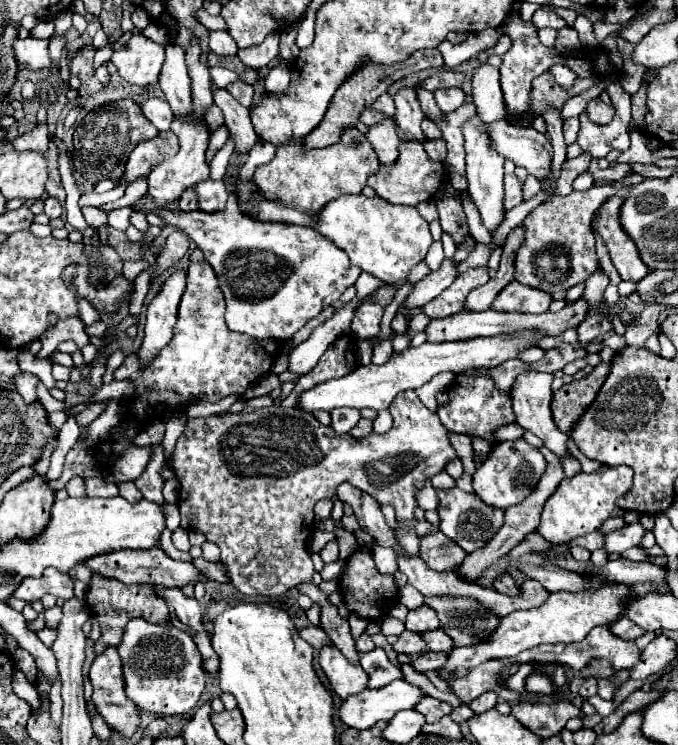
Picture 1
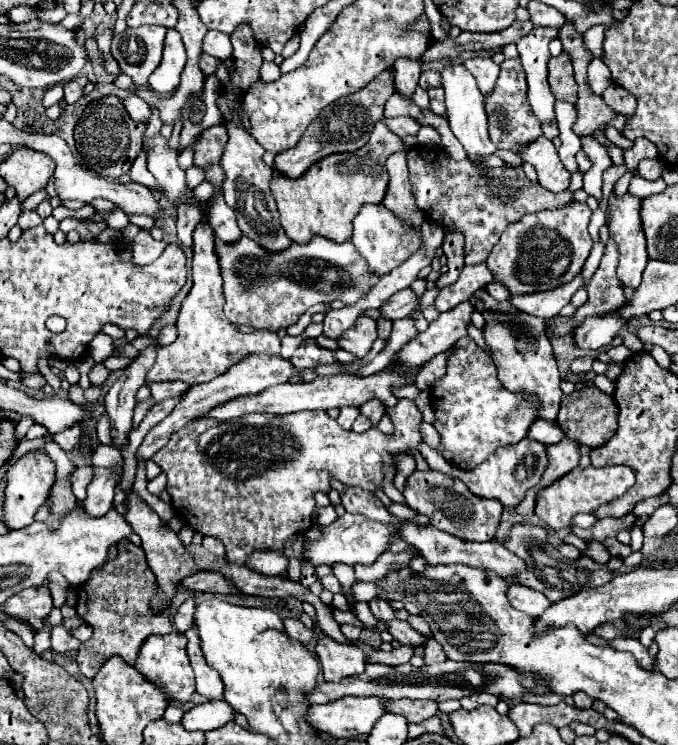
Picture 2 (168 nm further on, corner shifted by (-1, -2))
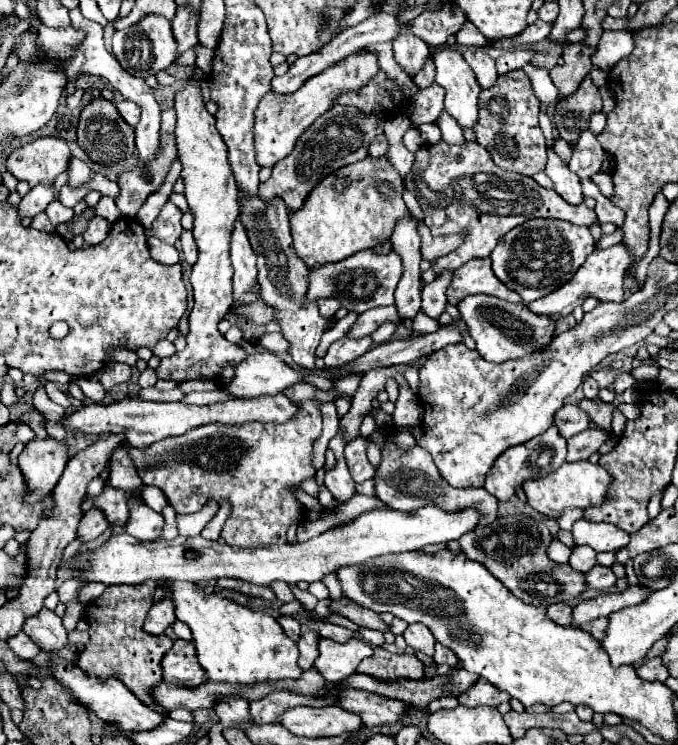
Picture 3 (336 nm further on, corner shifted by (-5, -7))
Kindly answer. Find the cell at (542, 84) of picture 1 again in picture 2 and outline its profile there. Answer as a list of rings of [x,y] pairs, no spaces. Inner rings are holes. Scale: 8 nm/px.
[[[560,54],[558,58],[550,58],[548,62],[548,84],[552,88],[552,94],[556,100],[562,102],[576,102],[576,92],[578,92],[578,84],[574,80],[574,72],[572,72],[572,62],[568,58],[568,54]]]

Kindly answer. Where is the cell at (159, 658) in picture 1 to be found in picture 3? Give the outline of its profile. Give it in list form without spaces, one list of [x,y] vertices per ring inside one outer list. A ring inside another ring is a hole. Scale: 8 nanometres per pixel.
[[[176,639],[168,655],[164,655],[162,669],[164,669],[164,681],[176,685],[196,687],[206,679],[206,671],[200,667],[192,643],[182,639]]]

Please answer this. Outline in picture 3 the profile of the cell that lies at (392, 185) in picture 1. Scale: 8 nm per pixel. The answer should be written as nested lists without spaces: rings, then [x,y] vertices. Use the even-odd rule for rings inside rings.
[[[438,141],[436,145],[420,147],[420,151],[416,151],[412,171],[406,175],[404,183],[406,189],[418,199],[432,235],[464,233],[464,243],[432,265],[436,277],[444,271],[454,271],[470,259],[488,257],[504,233],[532,217],[564,219],[586,227],[598,219],[594,209],[588,209],[584,203],[570,205],[554,189],[544,189],[530,177],[496,167],[490,153],[474,141],[466,141],[464,145]],[[480,175],[486,175],[484,187],[474,183]]]

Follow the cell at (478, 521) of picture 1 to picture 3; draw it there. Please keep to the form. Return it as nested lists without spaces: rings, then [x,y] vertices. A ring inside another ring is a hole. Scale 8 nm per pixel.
[[[388,425],[382,427],[386,433],[386,441],[382,447],[382,461],[376,467],[374,473],[374,481],[376,481],[376,497],[380,501],[384,501],[390,509],[398,509],[398,511],[416,511],[424,505],[436,505],[444,511],[462,511],[464,507],[476,507],[482,513],[480,519],[480,527],[492,523],[492,519],[496,519],[496,507],[498,501],[494,495],[490,495],[484,489],[454,489],[448,487],[442,479],[440,473],[436,471],[436,465],[432,463],[432,455],[428,455],[428,451],[424,451],[420,445],[414,445],[412,449],[404,451],[396,445],[394,435],[396,435],[396,427]]]

